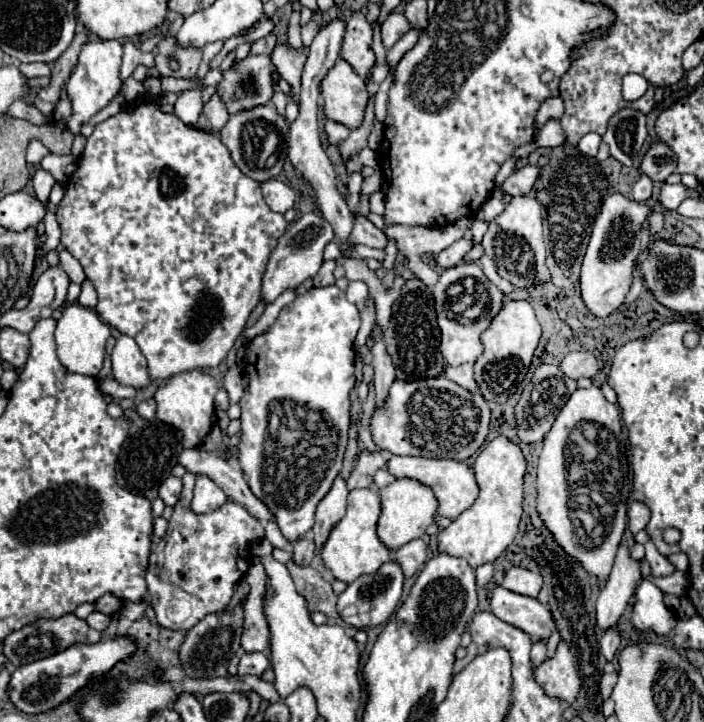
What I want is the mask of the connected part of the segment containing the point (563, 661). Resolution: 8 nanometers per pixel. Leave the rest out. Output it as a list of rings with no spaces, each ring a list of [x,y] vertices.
[[[560,642],[556,656],[546,660],[534,672],[534,676],[548,696],[554,696],[556,700],[566,704],[576,702],[580,692],[580,676],[576,668],[576,658],[568,650],[566,642]]]

